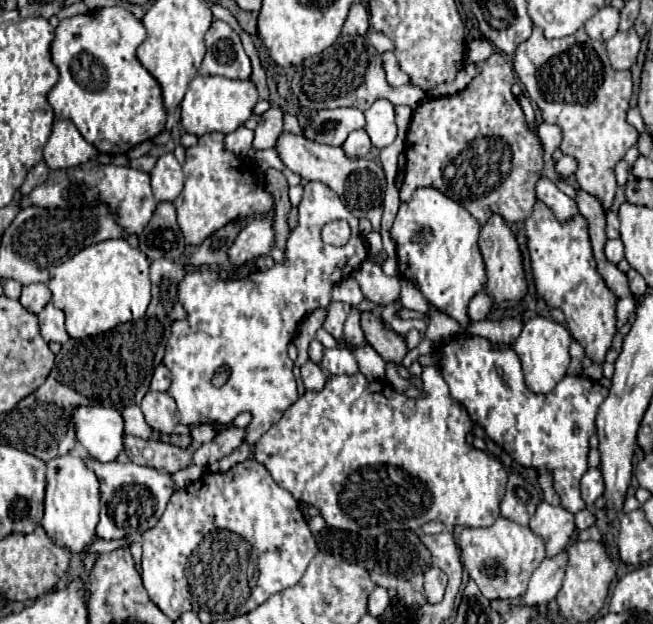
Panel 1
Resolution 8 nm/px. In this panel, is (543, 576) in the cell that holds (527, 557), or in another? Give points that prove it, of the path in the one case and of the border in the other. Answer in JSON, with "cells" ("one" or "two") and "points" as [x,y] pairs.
{"cells":"two","points":[[519,600],[528,588],[530,577],[546,558]]}

